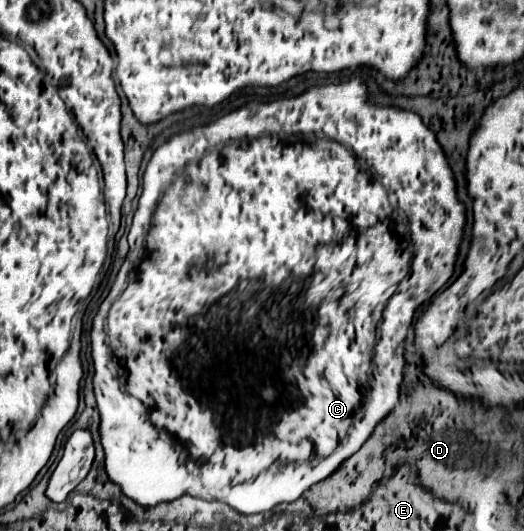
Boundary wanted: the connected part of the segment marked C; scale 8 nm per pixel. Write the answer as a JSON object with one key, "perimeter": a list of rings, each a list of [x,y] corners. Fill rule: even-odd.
{"perimeter":[[[352,79],[352,81],[346,81],[346,83],[336,83],[336,85],[334,85],[334,83],[332,83],[332,85],[322,85],[322,87],[312,87],[312,89],[308,89],[308,91],[306,91],[306,93],[304,93],[304,95],[298,95],[298,97],[292,97],[292,99],[280,99],[280,101],[272,101],[272,103],[266,103],[266,105],[264,105],[264,103],[250,103],[250,105],[246,105],[246,107],[242,107],[242,109],[236,109],[236,111],[232,111],[232,113],[228,113],[228,115],[224,115],[224,117],[220,117],[220,119],[218,119],[218,121],[214,121],[214,123],[210,123],[210,125],[202,125],[202,127],[196,127],[196,129],[192,129],[192,131],[188,131],[188,133],[180,133],[180,135],[174,135],[174,137],[172,137],[172,139],[170,139],[170,141],[166,141],[166,143],[164,143],[164,145],[160,145],[160,147],[158,147],[158,149],[156,149],[156,151],[154,151],[154,155],[152,155],[152,159],[150,159],[150,163],[148,163],[148,167],[146,167],[146,171],[144,171],[144,174],[143,174],[143,186],[142,186],[142,195],[140,195],[140,201],[138,201],[138,211],[136,211],[136,215],[134,215],[134,223],[132,223],[132,229],[130,229],[130,233],[128,233],[128,243],[129,243],[129,248],[130,248],[130,251],[129,251],[129,254],[128,254],[128,257],[126,257],[126,261],[124,261],[124,265],[122,265],[122,269],[120,269],[120,273],[118,273],[118,274],[117,274],[117,277],[116,277],[116,283],[114,283],[114,287],[112,287],[112,291],[110,291],[110,292],[109,292],[109,294],[108,294],[108,296],[107,296],[107,297],[106,297],[106,298],[105,298],[105,299],[104,299],[104,300],[103,300],[103,301],[102,301],[102,303],[101,303],[101,304],[100,304],[100,306],[99,306],[99,309],[98,309],[98,311],[97,311],[97,313],[96,313],[96,315],[95,315],[95,316],[94,316],[94,318],[93,318],[93,322],[92,322],[92,328],[91,328],[91,331],[90,331],[90,345],[91,345],[91,350],[92,350],[92,329],[94,329],[94,325],[96,325],[96,321],[100,321],[100,315],[102,315],[102,321],[104,321],[104,323],[105,323],[105,321],[106,321],[106,329],[104,329],[104,331],[106,331],[106,341],[108,341],[108,345],[110,345],[110,347],[112,347],[112,353],[114,353],[114,357],[116,357],[116,359],[118,359],[118,363],[120,363],[120,365],[122,365],[122,367],[120,367],[120,365],[116,365],[116,367],[110,367],[110,365],[112,365],[112,363],[114,363],[114,359],[108,359],[108,355],[106,355],[106,357],[100,357],[100,363],[98,363],[98,367],[96,367],[96,375],[94,375],[94,393],[96,393],[96,401],[98,401],[98,411],[100,411],[100,417],[102,417],[102,423],[100,423],[100,437],[102,437],[102,445],[104,445],[104,451],[106,451],[106,473],[108,473],[108,477],[110,477],[110,481],[114,481],[114,483],[118,483],[118,485],[120,485],[120,487],[122,487],[122,493],[124,493],[124,495],[126,495],[126,497],[130,497],[130,499],[132,499],[132,501],[136,501],[136,503],[138,503],[138,505],[142,505],[142,507],[154,507],[154,505],[156,505],[156,503],[160,503],[160,501],[174,501],[174,499],[178,499],[178,497],[182,497],[182,495],[184,495],[184,493],[190,493],[190,495],[196,495],[196,497],[200,497],[200,499],[206,499],[206,501],[214,501],[214,499],[216,499],[216,501],[222,501],[222,503],[228,503],[228,505],[230,505],[230,507],[234,507],[234,509],[236,509],[236,511],[240,511],[240,513],[244,513],[244,515],[254,515],[254,513],[266,513],[266,511],[270,511],[270,509],[272,509],[272,507],[276,507],[276,505],[280,505],[280,503],[294,503],[294,501],[296,501],[296,499],[300,499],[300,497],[302,497],[302,493],[304,493],[304,491],[306,491],[306,489],[310,489],[310,485],[314,485],[314,483],[318,483],[318,481],[322,481],[322,479],[326,479],[326,477],[328,477],[328,475],[330,475],[330,473],[334,473],[334,471],[336,471],[336,469],[338,469],[338,467],[340,467],[340,463],[342,463],[342,461],[344,461],[344,459],[348,459],[348,457],[350,457],[350,455],[354,455],[354,453],[356,453],[356,451],[358,451],[358,449],[360,449],[360,447],[362,447],[362,445],[364,445],[364,443],[366,443],[366,439],[368,439],[368,437],[370,437],[370,435],[372,435],[372,429],[374,429],[374,427],[376,427],[376,425],[378,425],[378,423],[380,423],[380,421],[382,421],[382,419],[384,419],[384,417],[386,417],[386,415],[388,415],[388,413],[390,413],[390,411],[392,411],[392,409],[394,409],[394,407],[396,407],[396,403],[398,403],[398,393],[400,393],[400,383],[402,383],[402,369],[404,369],[404,357],[398,357],[398,353],[404,353],[404,349],[402,349],[402,345],[404,345],[404,339],[406,339],[406,333],[408,333],[408,327],[410,327],[410,323],[412,323],[412,317],[414,317],[414,311],[416,311],[416,309],[418,309],[418,307],[420,307],[420,305],[422,305],[422,303],[426,303],[426,301],[428,301],[428,299],[432,299],[432,295],[434,295],[434,293],[436,293],[436,291],[438,291],[438,289],[440,289],[440,287],[442,287],[442,285],[444,285],[444,283],[446,283],[446,281],[448,281],[448,279],[450,279],[450,277],[452,277],[452,269],[454,269],[454,261],[456,261],[456,255],[458,255],[458,247],[460,247],[460,241],[462,241],[462,229],[464,229],[464,205],[462,205],[462,203],[460,203],[460,201],[458,201],[458,195],[456,195],[456,183],[454,183],[454,177],[452,177],[452,169],[450,169],[450,165],[448,165],[448,161],[446,161],[446,157],[444,157],[444,151],[442,151],[442,147],[440,147],[440,143],[438,143],[438,141],[436,141],[436,135],[434,135],[434,133],[432,133],[432,131],[430,131],[430,129],[428,129],[428,127],[426,127],[426,125],[424,125],[424,123],[422,123],[422,119],[420,119],[420,117],[418,117],[418,115],[416,115],[416,113],[412,113],[412,111],[400,111],[400,109],[396,109],[396,107],[376,107],[376,105],[372,105],[372,103],[368,103],[368,91],[366,91],[366,85],[364,85],[364,83],[362,83],[362,81],[360,81],[360,79]],[[228,141],[230,141],[230,143],[234,143],[234,141],[236,141],[236,143],[234,143],[234,145],[236,145],[236,147],[234,147],[234,153],[230,153],[230,155],[232,155],[232,157],[230,157],[230,159],[228,159],[228,157],[226,157],[226,161],[224,161],[224,163],[220,163],[220,157],[216,157],[216,151],[218,151],[218,149],[214,149],[214,147],[220,147],[220,145],[226,145],[226,143],[228,143]],[[210,149],[212,149],[212,151],[214,151],[214,153],[212,153],[212,155],[210,155],[210,157],[204,157],[204,155],[206,155],[206,153],[208,153],[208,151],[210,151]],[[372,169],[376,169],[376,173],[380,173],[380,181],[384,181],[384,187],[386,187],[386,189],[388,189],[388,191],[386,191],[386,189],[384,189],[384,187],[382,187],[382,185],[380,185],[380,183],[378,183],[378,179],[376,179],[376,177],[372,177]],[[396,211],[398,211],[398,213],[400,213],[400,215],[404,215],[404,219],[405,219],[405,220],[406,220],[406,225],[407,225],[407,229],[406,229],[406,230],[407,230],[407,231],[406,231],[406,235],[405,235],[405,240],[406,240],[406,241],[408,241],[408,242],[409,242],[409,243],[406,243],[406,241],[404,241],[404,219],[400,219],[400,221],[398,221],[398,223],[394,223],[394,221],[392,221],[392,219],[390,219],[390,217],[392,217],[392,215],[396,215]],[[144,255],[146,255],[146,259],[144,259],[144,261],[142,261],[142,265],[140,265],[140,267],[138,267],[138,271],[136,271],[136,279],[134,279],[134,281],[132,281],[132,283],[130,283],[130,285],[128,285],[128,289],[126,289],[126,291],[124,291],[124,285],[126,285],[126,281],[128,281],[128,279],[126,279],[126,277],[124,277],[124,275],[126,275],[126,273],[130,273],[130,271],[132,271],[132,267],[136,267],[136,261],[140,261],[140,259],[142,259],[142,257],[144,257]],[[307,275],[308,275],[308,276],[309,276],[309,275],[314,275],[314,277],[308,277],[308,279],[306,279],[306,285],[304,285],[304,291],[306,291],[306,293],[304,293],[304,305],[300,305],[300,297],[296,297],[296,285],[292,285],[292,283],[294,283],[294,278],[303,278],[303,277],[306,277],[306,276],[307,276]],[[264,277],[269,277],[269,278],[271,278],[271,279],[272,279],[272,281],[273,281],[273,282],[272,282],[272,283],[268,283],[268,281],[264,281]],[[122,369],[124,369],[124,373],[126,373],[126,387],[124,387],[124,389],[122,389],[122,385],[120,385],[120,377],[122,377],[122,379],[124,379],[124,375],[122,375]],[[164,395],[170,395],[170,397],[172,397],[172,399],[170,399],[170,407],[172,407],[172,405],[174,405],[174,409],[182,409],[182,415],[172,415],[172,419],[184,419],[184,421],[186,421],[186,427],[190,427],[190,425],[188,425],[188,423],[192,423],[192,435],[188,435],[188,433],[184,433],[184,435],[182,435],[182,433],[178,433],[178,431],[176,431],[176,429],[168,429],[168,427],[174,427],[174,425],[170,425],[170,423],[166,423],[166,425],[164,425],[164,423],[160,423],[160,425],[162,425],[162,429],[166,429],[166,431],[168,431],[168,433],[170,433],[170,435],[174,435],[174,437],[178,437],[178,439],[180,439],[180,441],[182,441],[182,449],[186,449],[186,445],[188,445],[188,451],[190,451],[190,453],[192,453],[192,455],[190,455],[190,453],[188,453],[188,455],[176,455],[176,451],[174,451],[174,449],[176,449],[176,441],[172,441],[172,437],[168,437],[168,435],[166,435],[166,439],[160,439],[160,431],[158,431],[158,429],[156,429],[156,427],[154,427],[154,423],[152,423],[152,421],[150,421],[150,415],[148,415],[148,413],[152,413],[152,411],[154,411],[154,409],[156,409],[156,411],[160,411],[160,409],[162,409],[162,407],[164,407],[164,401],[166,401],[166,399],[164,399]],[[216,449],[232,449],[232,451],[236,451],[236,457],[234,457],[234,459],[236,459],[236,461],[232,461],[232,463],[234,463],[234,467],[236,467],[236,469],[226,469],[226,467],[222,467],[222,483],[202,483],[202,473],[200,473],[200,469],[202,469],[202,463],[200,463],[200,461],[196,461],[196,459],[192,459],[192,457],[212,457],[212,453],[216,453]],[[246,449],[248,449],[248,451],[256,451],[256,449],[262,449],[262,457],[256,457],[256,455],[254,455],[254,457],[252,457],[252,463],[254,463],[254,461],[256,461],[256,463],[258,463],[258,461],[266,461],[266,459],[268,459],[268,461],[274,461],[274,463],[276,463],[276,467],[274,467],[274,463],[272,463],[272,465],[270,465],[270,467],[268,467],[268,469],[264,469],[264,471],[260,471],[260,473],[258,473],[258,475],[252,475],[252,473],[250,473],[250,469],[240,469],[240,463],[238,463],[238,455],[240,455],[240,453],[242,453],[242,451],[246,451]]]}

